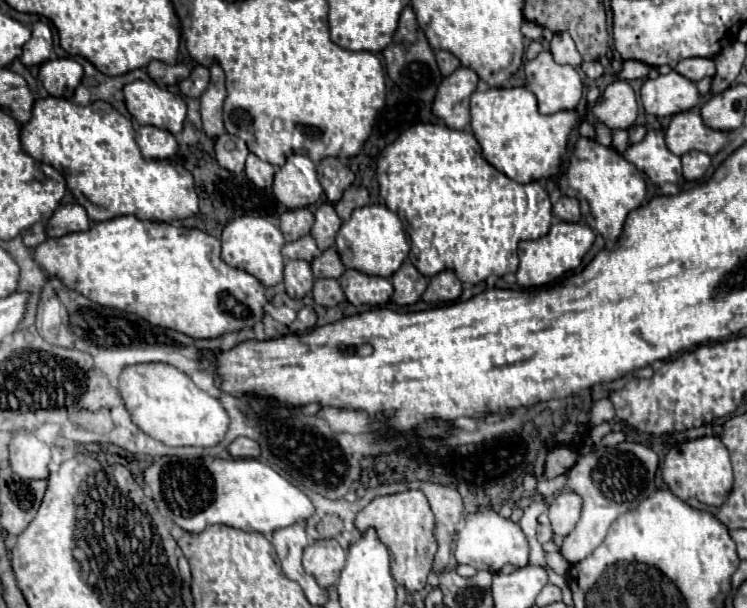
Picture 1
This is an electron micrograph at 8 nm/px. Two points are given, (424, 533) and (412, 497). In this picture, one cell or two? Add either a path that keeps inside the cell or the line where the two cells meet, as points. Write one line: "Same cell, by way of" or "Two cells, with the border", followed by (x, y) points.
Same cell, by way of (419, 532)

